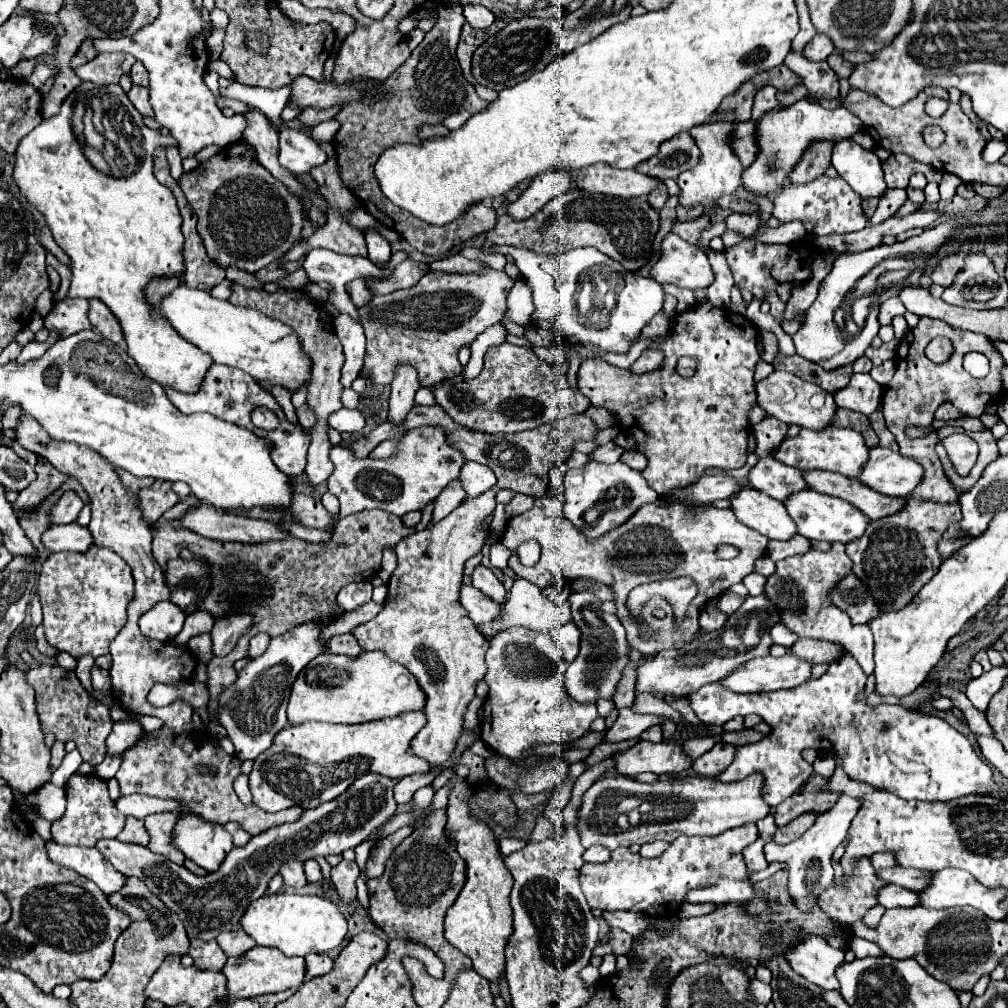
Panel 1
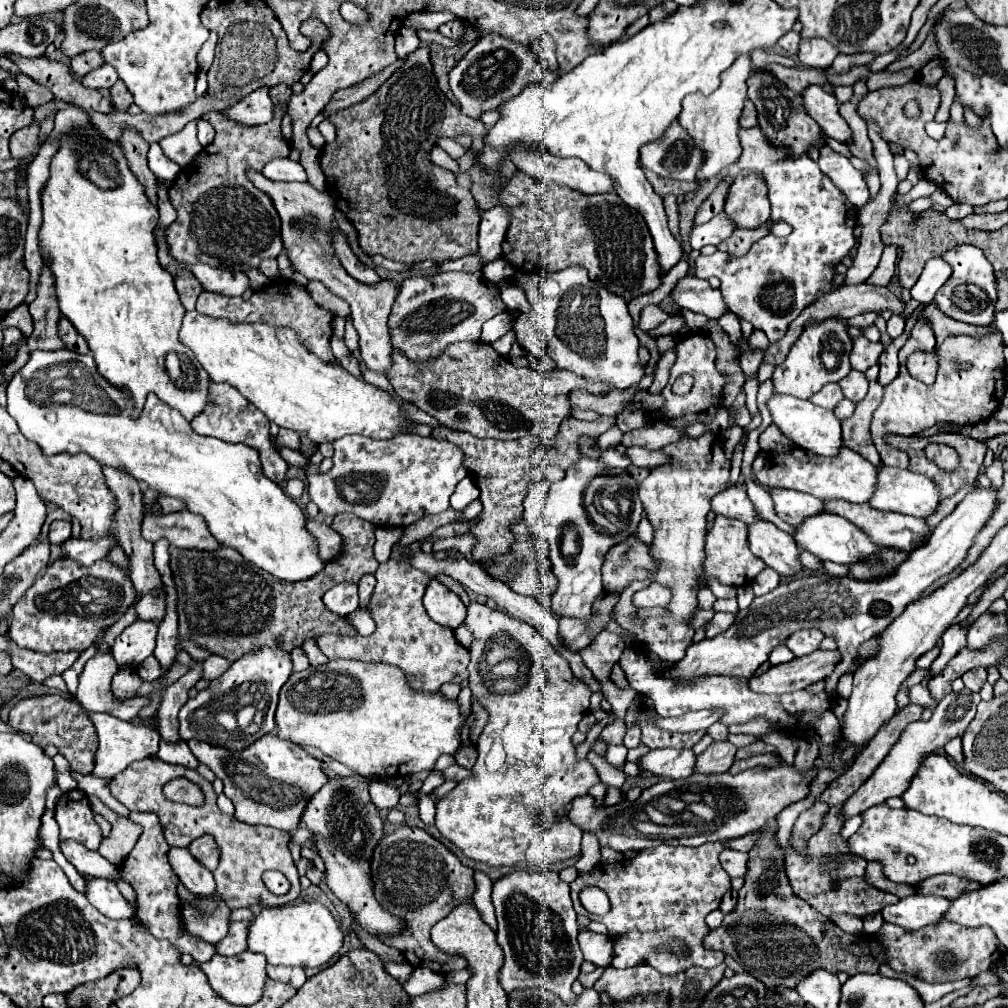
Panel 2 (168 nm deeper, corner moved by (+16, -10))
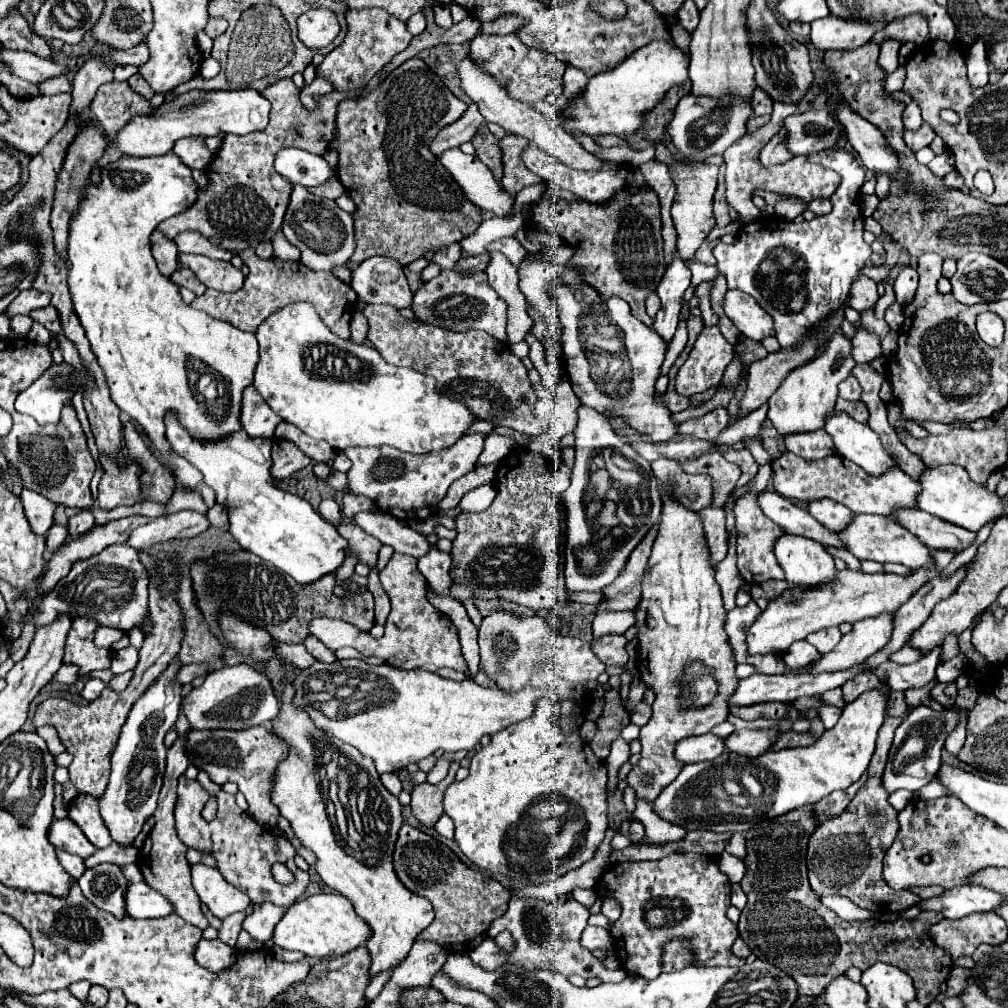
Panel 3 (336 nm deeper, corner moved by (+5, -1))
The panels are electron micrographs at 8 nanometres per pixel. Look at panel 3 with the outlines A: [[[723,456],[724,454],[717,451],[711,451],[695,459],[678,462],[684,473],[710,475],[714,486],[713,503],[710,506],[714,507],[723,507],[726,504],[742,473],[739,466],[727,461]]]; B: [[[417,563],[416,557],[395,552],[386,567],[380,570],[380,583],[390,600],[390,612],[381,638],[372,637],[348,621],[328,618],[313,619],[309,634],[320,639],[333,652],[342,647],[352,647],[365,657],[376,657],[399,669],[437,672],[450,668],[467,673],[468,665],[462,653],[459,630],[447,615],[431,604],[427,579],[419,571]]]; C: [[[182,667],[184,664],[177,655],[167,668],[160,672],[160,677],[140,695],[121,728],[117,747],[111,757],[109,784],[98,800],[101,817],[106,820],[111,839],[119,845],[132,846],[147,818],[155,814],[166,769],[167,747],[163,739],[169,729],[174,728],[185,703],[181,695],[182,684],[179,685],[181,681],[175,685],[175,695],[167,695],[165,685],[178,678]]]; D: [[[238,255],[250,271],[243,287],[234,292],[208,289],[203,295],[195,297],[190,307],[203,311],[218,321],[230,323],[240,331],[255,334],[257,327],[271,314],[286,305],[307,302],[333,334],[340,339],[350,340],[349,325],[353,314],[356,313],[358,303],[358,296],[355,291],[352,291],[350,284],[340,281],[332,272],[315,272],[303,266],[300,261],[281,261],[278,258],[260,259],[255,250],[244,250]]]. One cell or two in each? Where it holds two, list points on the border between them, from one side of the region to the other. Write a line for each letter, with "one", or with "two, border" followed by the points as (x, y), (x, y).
A: one
B: one
C: one
D: one

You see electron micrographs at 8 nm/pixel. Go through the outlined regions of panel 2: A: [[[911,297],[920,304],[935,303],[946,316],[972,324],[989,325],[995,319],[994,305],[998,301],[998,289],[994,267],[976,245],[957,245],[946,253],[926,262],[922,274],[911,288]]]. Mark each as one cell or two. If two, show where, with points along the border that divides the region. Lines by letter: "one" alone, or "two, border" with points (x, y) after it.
A: two, border (941, 258), (945, 259), (952, 269), (946, 280), (935, 292), (933, 302)

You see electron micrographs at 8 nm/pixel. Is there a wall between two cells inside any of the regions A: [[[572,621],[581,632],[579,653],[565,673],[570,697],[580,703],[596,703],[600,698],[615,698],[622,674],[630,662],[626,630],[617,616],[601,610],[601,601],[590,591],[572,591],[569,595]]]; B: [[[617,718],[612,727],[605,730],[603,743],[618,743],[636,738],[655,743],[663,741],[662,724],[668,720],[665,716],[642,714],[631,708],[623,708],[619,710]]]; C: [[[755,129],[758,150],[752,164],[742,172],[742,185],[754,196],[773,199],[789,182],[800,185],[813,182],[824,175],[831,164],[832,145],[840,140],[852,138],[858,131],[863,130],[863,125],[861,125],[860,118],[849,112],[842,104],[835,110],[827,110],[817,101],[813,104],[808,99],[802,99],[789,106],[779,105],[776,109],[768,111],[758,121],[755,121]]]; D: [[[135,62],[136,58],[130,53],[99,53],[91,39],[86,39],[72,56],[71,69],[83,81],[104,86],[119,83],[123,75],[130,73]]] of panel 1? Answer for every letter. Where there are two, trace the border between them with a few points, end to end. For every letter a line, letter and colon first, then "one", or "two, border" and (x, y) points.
A: one
B: two, border (661, 725), (650, 725), (639, 736), (639, 739)
C: two, border (833, 144), (830, 141), (814, 141), (788, 174), (790, 181)
D: two, border (98, 52), (90, 61), (72, 69)

